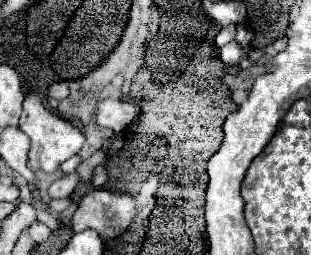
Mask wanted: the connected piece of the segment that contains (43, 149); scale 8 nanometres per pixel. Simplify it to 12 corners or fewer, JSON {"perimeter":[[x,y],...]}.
{"perimeter":[[39,93],[23,103],[29,167],[55,173],[83,147],[83,133],[47,110]]}

